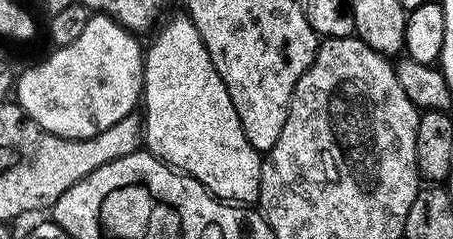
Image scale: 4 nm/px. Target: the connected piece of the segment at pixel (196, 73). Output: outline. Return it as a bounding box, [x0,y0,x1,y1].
[143,17,261,203]

